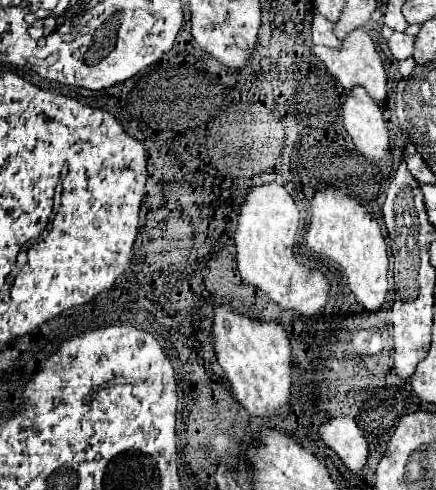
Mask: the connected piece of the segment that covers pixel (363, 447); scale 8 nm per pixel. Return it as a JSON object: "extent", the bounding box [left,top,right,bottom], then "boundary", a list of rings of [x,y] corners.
{"extent":[318,418,368,472],"boundary":[[[332,418],[318,428],[320,440],[338,454],[354,472],[362,470],[368,456],[368,442],[352,418]]]}

